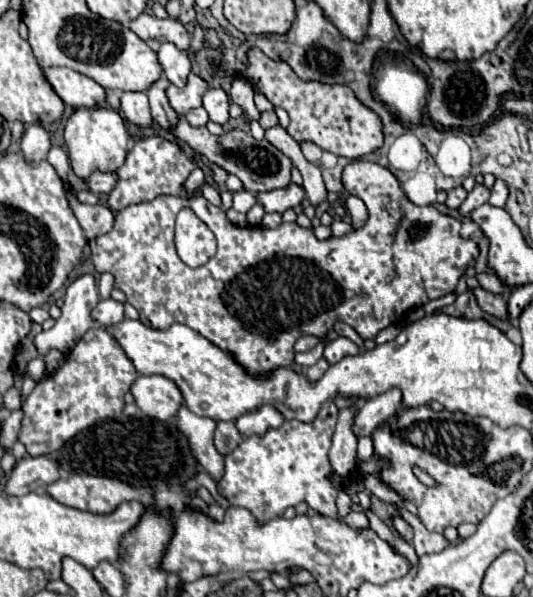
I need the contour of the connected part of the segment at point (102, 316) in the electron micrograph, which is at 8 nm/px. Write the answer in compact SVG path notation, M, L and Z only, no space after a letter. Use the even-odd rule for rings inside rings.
M112 298L100 300L98 306L92 310L92 320L102 324L104 328L110 328L124 320L124 306Z

